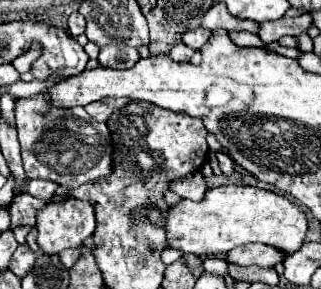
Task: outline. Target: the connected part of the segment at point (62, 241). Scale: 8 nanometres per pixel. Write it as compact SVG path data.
M68 199L48 203L38 211L38 247L46 255L58 255L64 249L80 249L84 239L96 229L96 217L90 203Z

